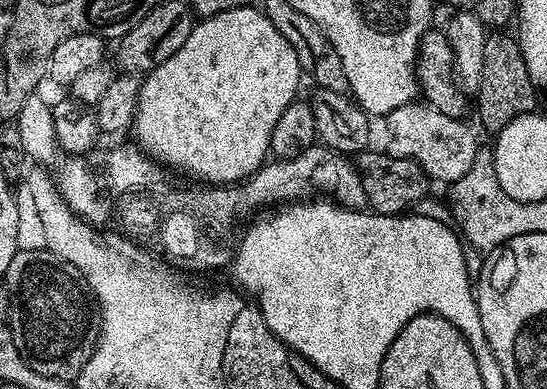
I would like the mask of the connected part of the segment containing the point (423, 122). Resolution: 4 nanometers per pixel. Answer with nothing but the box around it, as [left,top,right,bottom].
[386,103,479,185]

